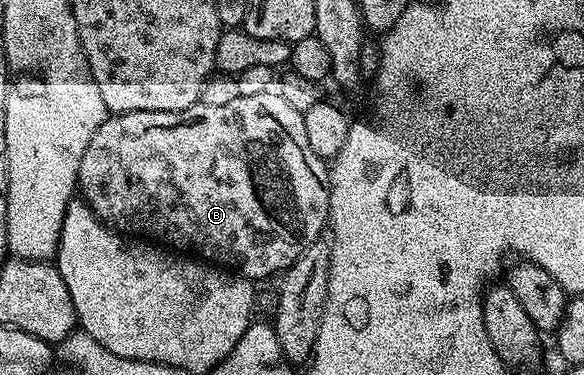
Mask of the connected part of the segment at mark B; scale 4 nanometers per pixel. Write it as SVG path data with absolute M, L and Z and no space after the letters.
M268 91L261 95L245 95L233 99L233 103L224 103L222 107L209 107L202 103L189 107L180 113L173 111L133 111L132 113L116 113L97 127L97 135L89 141L85 155L81 157L81 167L77 178L77 189L82 200L90 205L93 212L107 222L108 226L158 243L171 251L183 255L194 255L216 267L226 267L241 277L271 277L282 274L299 256L306 251L314 241L324 236L329 225L329 165L324 158L319 157L309 147L309 139L305 136L303 114L297 111L277 91Z

